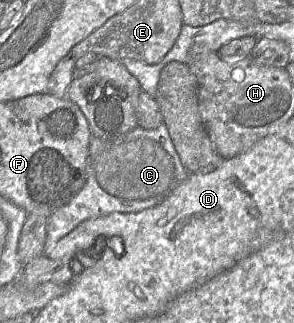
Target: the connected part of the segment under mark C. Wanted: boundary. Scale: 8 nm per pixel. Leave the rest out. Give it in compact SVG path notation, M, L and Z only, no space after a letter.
M165 124L154 129L138 126L112 138L92 135L85 185L67 204L47 217L46 249L88 219L114 212L137 213L161 204L189 175Z

